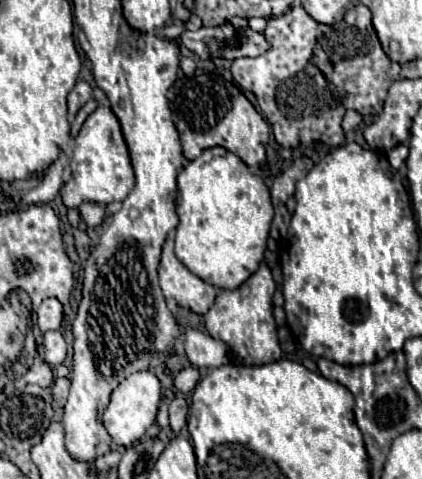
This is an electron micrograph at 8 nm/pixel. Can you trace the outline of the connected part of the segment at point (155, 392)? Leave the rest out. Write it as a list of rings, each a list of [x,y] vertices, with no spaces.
[[[138,371],[128,375],[112,393],[110,393],[110,403],[104,411],[104,427],[110,433],[110,437],[114,439],[114,443],[130,447],[134,441],[138,441],[140,437],[146,435],[148,427],[154,425],[156,421],[156,413],[158,413],[158,405],[160,405],[160,381],[156,379],[154,373],[150,371]]]

